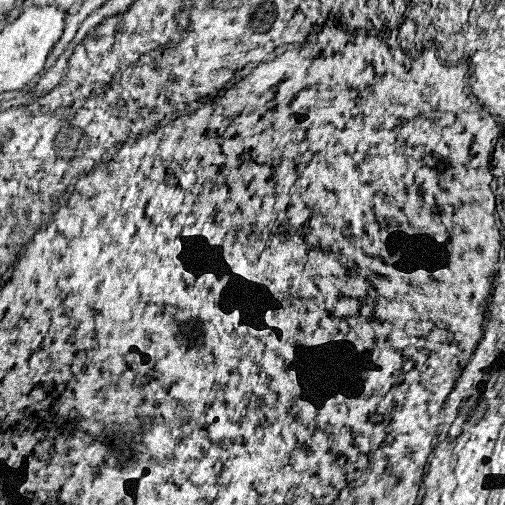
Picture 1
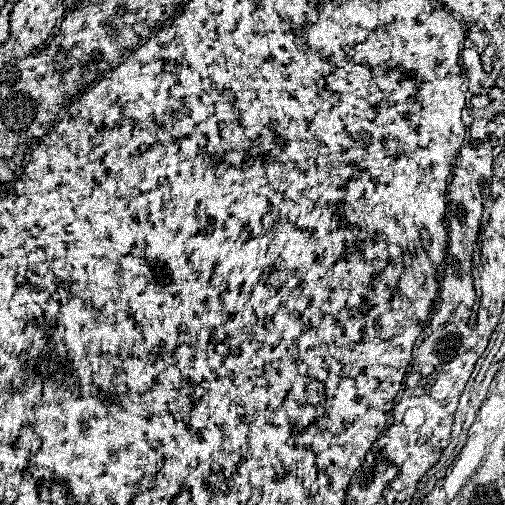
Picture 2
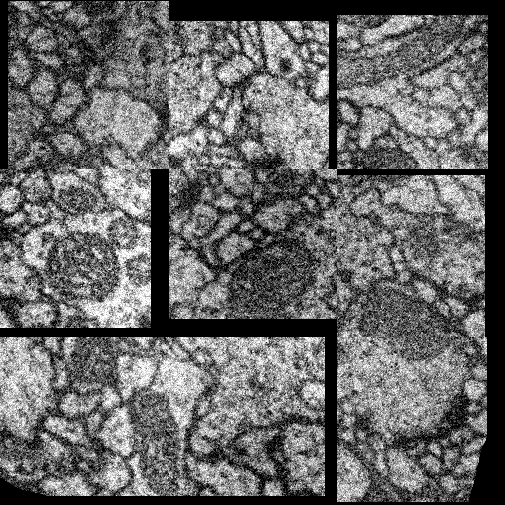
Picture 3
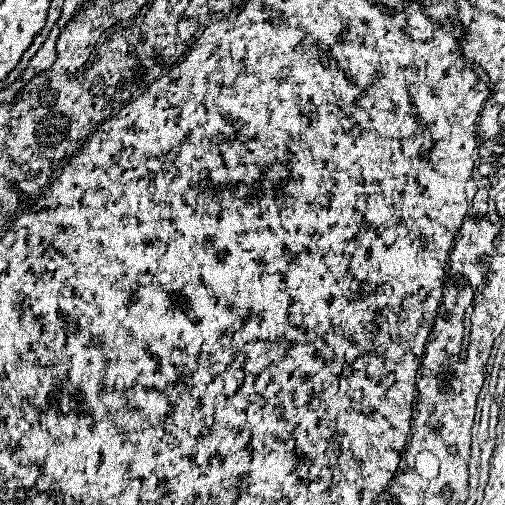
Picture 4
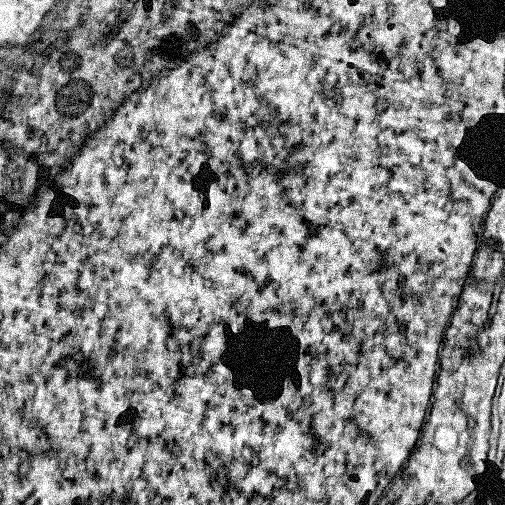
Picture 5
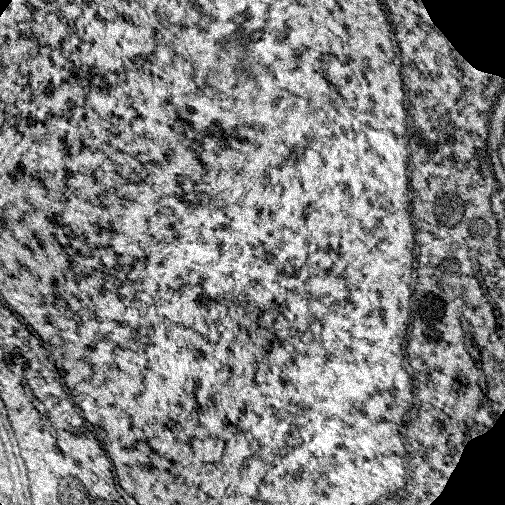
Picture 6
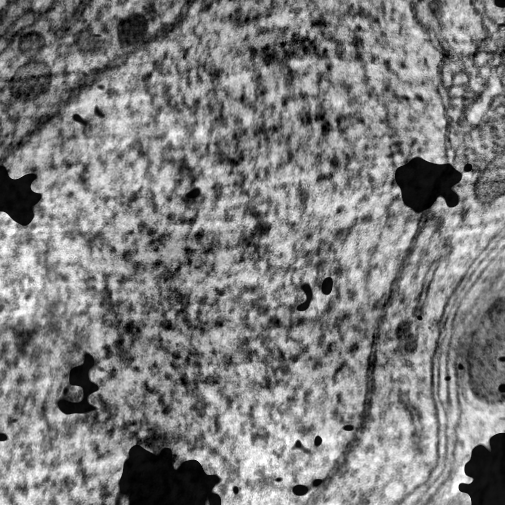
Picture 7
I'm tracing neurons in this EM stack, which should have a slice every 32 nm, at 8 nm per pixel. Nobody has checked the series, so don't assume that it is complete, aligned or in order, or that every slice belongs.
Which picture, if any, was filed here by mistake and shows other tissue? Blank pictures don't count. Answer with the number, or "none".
3

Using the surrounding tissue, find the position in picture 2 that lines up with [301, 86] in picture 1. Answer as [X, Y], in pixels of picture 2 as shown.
[235, 18]

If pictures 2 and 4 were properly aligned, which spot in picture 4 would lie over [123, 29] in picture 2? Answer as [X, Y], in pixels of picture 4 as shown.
[143, 61]

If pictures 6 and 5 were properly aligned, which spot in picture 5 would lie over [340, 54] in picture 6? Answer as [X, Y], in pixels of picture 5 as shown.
[51, 282]

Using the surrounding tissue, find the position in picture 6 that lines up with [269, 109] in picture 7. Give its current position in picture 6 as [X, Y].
[269, 378]

